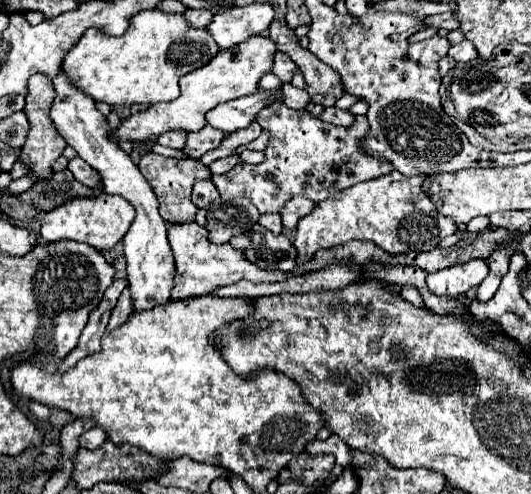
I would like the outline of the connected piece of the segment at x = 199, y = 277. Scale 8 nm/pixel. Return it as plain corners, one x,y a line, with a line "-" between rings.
168,223
168,241
174,251
176,259
176,285
172,289
172,299
192,299
212,293
218,287
226,287
238,283
240,279
256,281
258,267
254,267
246,257
244,251
234,249
232,245
216,245
208,239
208,233
198,223
186,225
172,225

